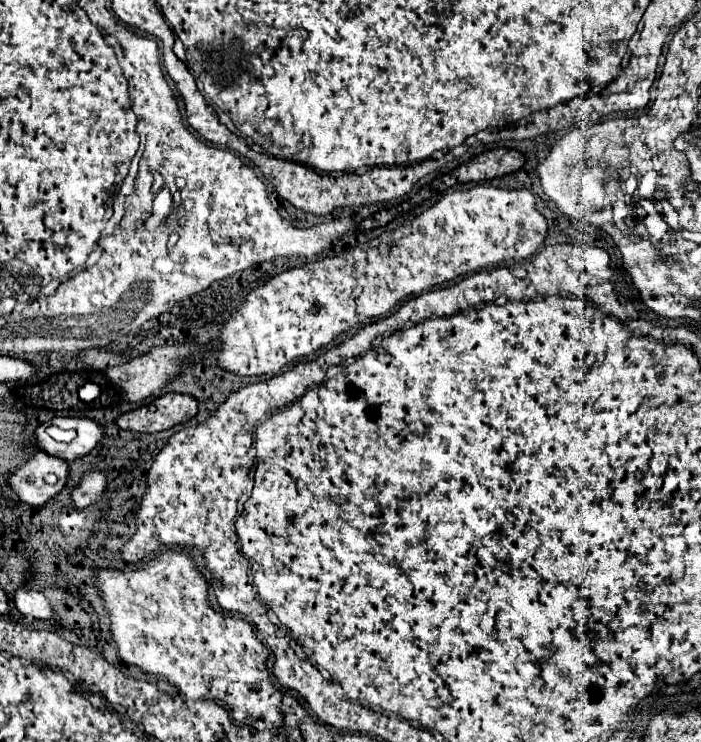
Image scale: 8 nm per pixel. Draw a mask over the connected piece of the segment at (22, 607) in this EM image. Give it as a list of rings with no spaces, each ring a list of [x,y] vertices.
[[[29,589],[15,591],[15,607],[23,615],[33,619],[49,619],[53,615],[49,599],[39,591],[29,591]]]

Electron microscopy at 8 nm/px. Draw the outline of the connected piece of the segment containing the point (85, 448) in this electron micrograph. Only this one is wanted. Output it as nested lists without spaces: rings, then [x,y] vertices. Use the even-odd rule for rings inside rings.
[[[55,417],[55,419],[51,419],[51,423],[43,423],[41,427],[37,427],[35,435],[37,435],[39,449],[47,451],[49,455],[57,455],[57,457],[65,457],[67,461],[75,461],[95,449],[95,445],[103,439],[103,431],[105,431],[103,423],[99,423],[95,419]],[[47,425],[57,425],[61,429],[73,429],[75,431],[73,441],[55,441],[47,433]]]

